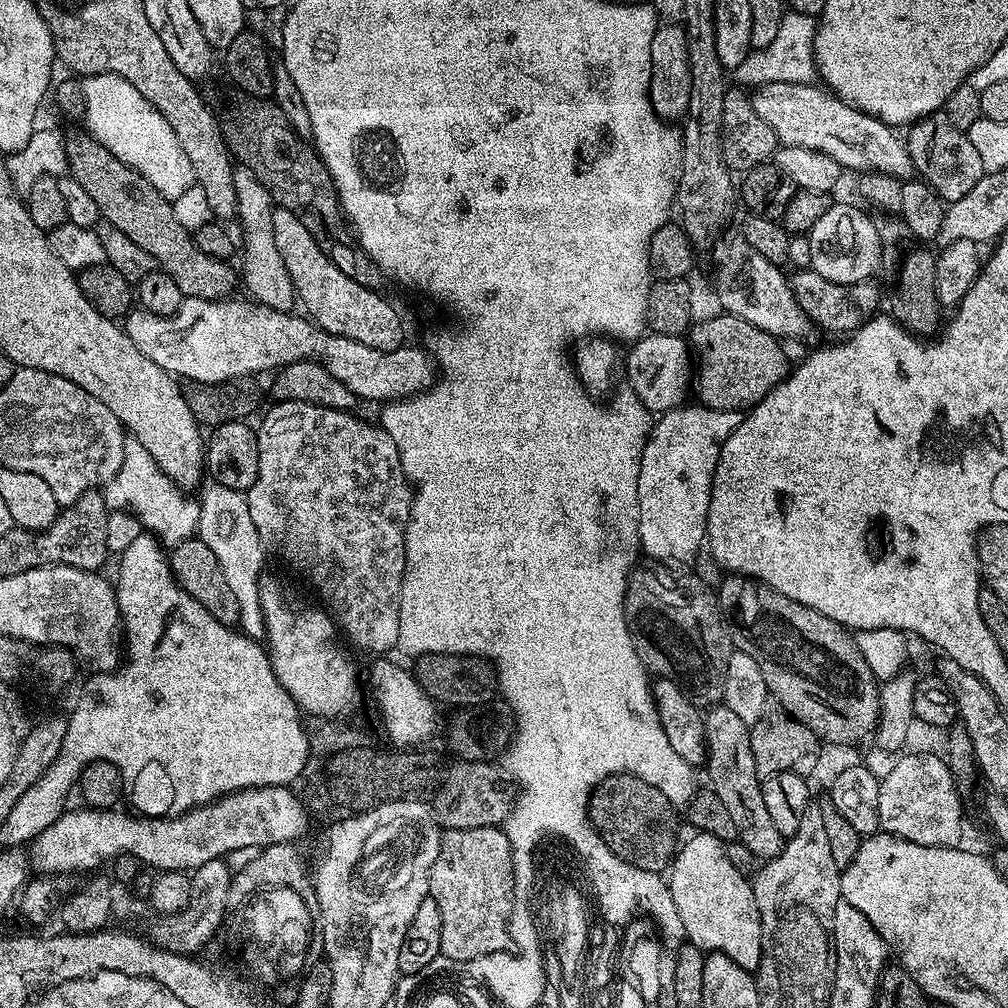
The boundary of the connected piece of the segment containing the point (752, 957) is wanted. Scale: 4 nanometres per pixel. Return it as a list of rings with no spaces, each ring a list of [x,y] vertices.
[[[709,832],[692,834],[685,844],[683,841],[677,847],[667,876],[666,891],[672,896],[672,911],[675,919],[679,920],[684,928],[687,943],[693,944],[705,954],[709,952],[726,954],[726,958],[738,962],[738,966],[742,966],[745,971],[755,973],[760,967],[760,955],[762,954],[760,911],[754,902],[749,877],[740,874],[737,867],[730,862],[725,841],[719,840]]]

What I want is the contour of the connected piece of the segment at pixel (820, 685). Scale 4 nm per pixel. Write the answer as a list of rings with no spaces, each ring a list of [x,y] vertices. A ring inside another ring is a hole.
[[[728,574],[718,587],[720,610],[728,625],[728,634],[739,651],[750,654],[766,678],[768,695],[781,709],[802,722],[825,745],[856,744],[873,735],[880,723],[880,684],[855,644],[855,635],[843,624],[778,594],[769,584],[750,576]]]

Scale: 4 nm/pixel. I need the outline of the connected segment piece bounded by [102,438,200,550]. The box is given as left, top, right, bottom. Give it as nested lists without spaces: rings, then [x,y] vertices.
[[[131,438],[125,439],[122,450],[122,470],[118,470],[115,478],[109,484],[105,484],[102,491],[104,505],[109,510],[130,512],[165,549],[171,550],[197,535],[200,526],[199,499],[187,500],[184,497],[187,495],[164,474],[158,462],[150,458],[150,453],[146,450],[146,446],[142,446],[142,442]]]

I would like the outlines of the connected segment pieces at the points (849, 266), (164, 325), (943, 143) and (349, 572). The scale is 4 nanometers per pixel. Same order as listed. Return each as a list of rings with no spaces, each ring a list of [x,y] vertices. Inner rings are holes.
[[[833,203],[806,235],[810,242],[811,271],[822,274],[822,278],[830,278],[830,282],[857,284],[863,280],[872,280],[876,268],[881,267],[880,235],[872,216],[860,208]]]
[[[186,296],[178,306],[173,316],[155,316],[143,310],[129,311],[122,327],[127,332],[130,342],[142,350],[162,370],[166,370],[181,381],[226,382],[239,376],[255,377],[255,372],[268,372],[283,369],[285,364],[293,364],[299,360],[316,360],[346,390],[350,390],[361,401],[380,400],[379,402],[399,402],[407,400],[409,396],[418,396],[431,388],[438,376],[438,368],[433,357],[420,348],[401,346],[390,350],[378,350],[374,346],[366,346],[366,342],[354,342],[354,338],[342,338],[338,334],[330,334],[322,328],[317,328],[311,319],[303,315],[296,316],[292,312],[275,312],[272,308],[263,307],[255,302],[247,304],[236,298],[203,298]]]
[[[942,110],[923,116],[907,129],[906,143],[912,159],[912,167],[919,179],[929,184],[940,195],[941,200],[951,202],[970,194],[974,186],[985,176],[985,170],[978,154],[970,142],[967,131],[954,122]]]
[[[281,400],[273,403],[273,408],[268,413],[263,413],[264,421],[258,424],[256,428],[256,437],[258,438],[258,478],[254,482],[254,486],[249,488],[246,495],[248,497],[248,505],[250,506],[250,519],[254,521],[254,530],[258,530],[258,538],[262,541],[265,549],[277,552],[286,563],[292,568],[297,568],[310,583],[316,587],[316,592],[320,595],[319,603],[323,605],[325,609],[330,613],[332,620],[334,621],[337,629],[341,633],[344,632],[348,635],[347,643],[351,645],[353,649],[361,648],[364,652],[384,652],[380,654],[388,654],[396,648],[398,642],[398,622],[400,621],[400,595],[402,594],[402,582],[404,581],[404,568],[408,565],[408,555],[406,554],[406,546],[404,545],[404,532],[408,528],[408,515],[412,512],[412,498],[414,495],[413,489],[406,483],[406,477],[402,470],[402,462],[400,461],[400,455],[398,454],[398,446],[394,446],[394,438],[390,434],[386,434],[384,429],[377,426],[375,423],[363,424],[362,421],[356,417],[356,414],[352,412],[340,412],[336,408],[320,408],[317,404],[307,404],[301,400]]]

